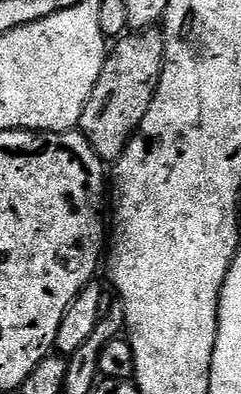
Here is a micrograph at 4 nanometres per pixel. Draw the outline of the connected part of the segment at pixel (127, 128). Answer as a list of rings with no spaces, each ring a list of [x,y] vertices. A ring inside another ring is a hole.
[[[163,30],[125,33],[111,44],[108,58],[104,60],[102,73],[98,77],[98,85],[94,85],[94,93],[90,93],[82,109],[78,128],[105,164],[115,164],[122,157],[138,125],[142,125],[142,117],[146,117],[150,101],[154,101],[154,93],[163,72]]]

